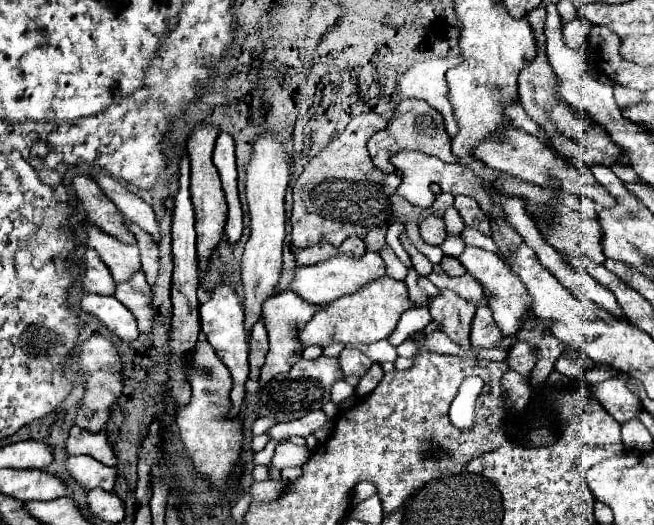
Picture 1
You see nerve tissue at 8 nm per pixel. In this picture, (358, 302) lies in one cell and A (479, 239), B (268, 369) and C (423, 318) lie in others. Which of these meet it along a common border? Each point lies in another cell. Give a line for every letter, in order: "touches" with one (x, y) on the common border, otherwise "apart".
A: apart
B: touches (305, 325)
C: touches (398, 321)

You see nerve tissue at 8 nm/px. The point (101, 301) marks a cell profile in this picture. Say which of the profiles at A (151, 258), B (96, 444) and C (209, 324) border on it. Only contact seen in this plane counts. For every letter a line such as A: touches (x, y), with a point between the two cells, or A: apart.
A: apart
B: apart
C: apart

